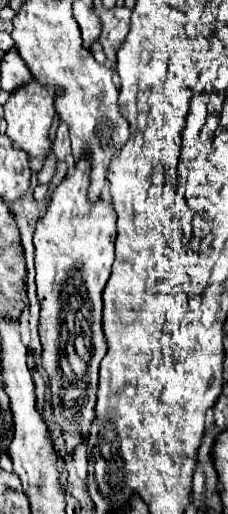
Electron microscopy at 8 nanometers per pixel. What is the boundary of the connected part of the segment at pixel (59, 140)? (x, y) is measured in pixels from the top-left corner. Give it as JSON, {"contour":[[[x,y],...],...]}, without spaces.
{"contour":[[[61,123],[57,133],[55,133],[55,141],[53,141],[53,153],[59,161],[65,161],[71,155],[71,139],[69,139],[69,131],[67,125]]]}

